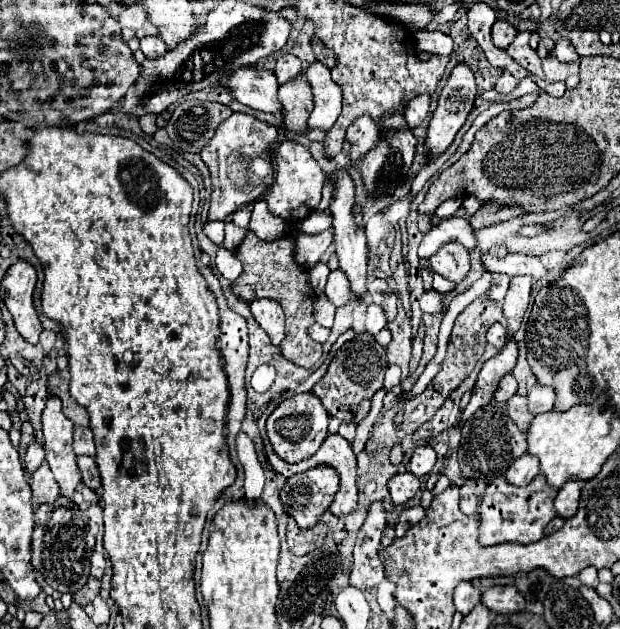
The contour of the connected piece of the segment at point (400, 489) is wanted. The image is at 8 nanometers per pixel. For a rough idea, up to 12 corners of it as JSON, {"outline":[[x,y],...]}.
{"outline":[[399,472],[387,482],[393,504],[405,504],[419,490],[419,478]]}

